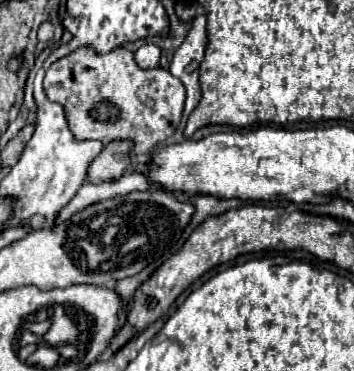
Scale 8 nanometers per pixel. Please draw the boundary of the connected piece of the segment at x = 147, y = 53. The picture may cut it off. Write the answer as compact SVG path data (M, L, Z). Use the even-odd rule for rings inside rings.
M144 44L136 50L136 62L140 68L156 68L160 64L162 50L156 44Z

